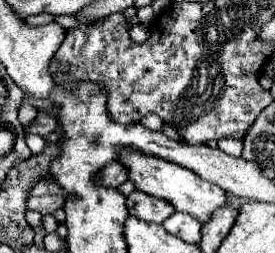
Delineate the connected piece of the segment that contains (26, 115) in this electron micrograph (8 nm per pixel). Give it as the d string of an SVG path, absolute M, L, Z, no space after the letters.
M23 104L23 106L19 108L19 120L21 120L21 124L23 124L25 128L35 120L35 116L37 116L37 110L35 110L31 104Z

